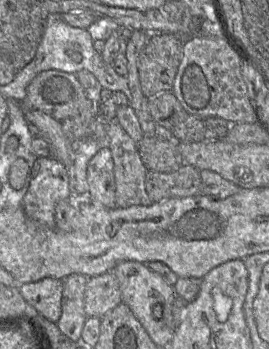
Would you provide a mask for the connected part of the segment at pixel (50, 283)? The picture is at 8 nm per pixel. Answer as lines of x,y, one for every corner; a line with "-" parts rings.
44,278
22,284
19,291
23,298
47,320
56,323
61,316
64,279

